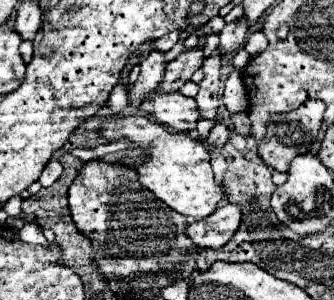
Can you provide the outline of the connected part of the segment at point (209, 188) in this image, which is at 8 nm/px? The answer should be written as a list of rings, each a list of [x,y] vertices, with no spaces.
[[[109,116],[105,118],[103,134],[109,140],[129,138],[133,142],[131,146],[153,148],[145,164],[137,168],[139,182],[143,184],[143,188],[151,190],[159,200],[163,200],[175,212],[199,222],[207,218],[211,212],[215,212],[217,204],[223,198],[227,198],[225,190],[221,190],[221,186],[215,184],[207,148],[193,134],[171,134],[165,130],[165,126],[153,124],[143,116],[127,116],[127,118]]]

